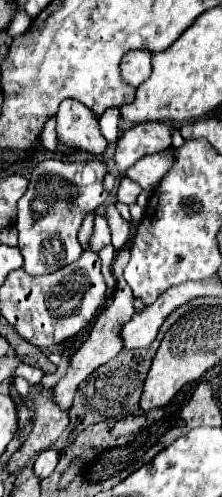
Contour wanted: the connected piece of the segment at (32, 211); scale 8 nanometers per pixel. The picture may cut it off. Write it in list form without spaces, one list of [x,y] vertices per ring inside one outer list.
[[[44,160],[32,168],[28,192],[18,202],[18,248],[24,256],[24,270],[32,276],[52,274],[82,254],[76,238],[78,228],[88,212],[94,212],[106,198],[104,176],[108,174],[106,162],[60,162]]]

